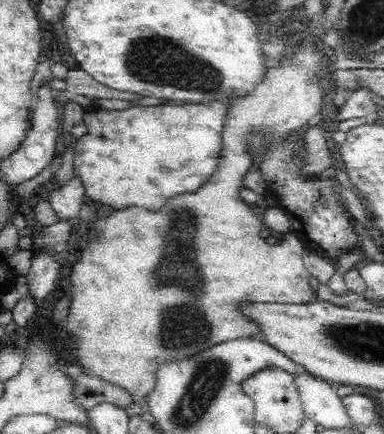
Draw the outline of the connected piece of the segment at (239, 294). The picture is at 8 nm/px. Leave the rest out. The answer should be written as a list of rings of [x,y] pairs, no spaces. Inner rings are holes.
[[[297,41],[295,47],[302,48],[291,51],[292,55],[290,59],[292,61],[290,64],[294,65],[285,65],[279,69],[267,71],[259,83],[256,83],[244,96],[238,97],[233,101],[220,129],[220,154],[216,168],[211,172],[211,175],[208,175],[208,178],[203,184],[194,192],[185,192],[170,197],[156,210],[146,212],[141,206],[127,206],[114,210],[97,223],[97,226],[90,234],[87,245],[82,247],[81,259],[72,267],[70,280],[74,287],[74,292],[71,297],[71,313],[69,313],[67,325],[63,327],[65,335],[69,338],[70,353],[74,357],[77,357],[76,361],[79,361],[80,365],[85,366],[85,371],[123,385],[123,387],[135,394],[135,400],[137,401],[141,399],[142,402],[146,402],[148,391],[153,387],[156,380],[156,363],[159,363],[161,360],[191,355],[229,338],[257,335],[257,333],[263,332],[259,320],[255,320],[251,314],[247,314],[243,307],[257,306],[258,304],[307,306],[320,301],[317,298],[317,291],[311,287],[310,279],[312,275],[306,270],[302,262],[302,249],[305,243],[299,239],[299,235],[288,233],[286,238],[279,243],[274,245],[267,243],[267,241],[259,236],[261,229],[265,225],[264,221],[261,221],[263,218],[254,214],[250,204],[242,200],[239,195],[239,191],[243,185],[243,179],[251,171],[251,167],[257,164],[257,159],[263,159],[271,147],[275,147],[284,138],[291,136],[299,127],[303,127],[307,123],[312,123],[315,115],[320,112],[320,105],[324,95],[321,91],[321,83],[318,81],[318,75],[322,70],[320,66],[322,54],[318,50],[315,50],[315,45],[311,45],[309,41],[307,41],[307,45],[305,45],[305,42]]]

